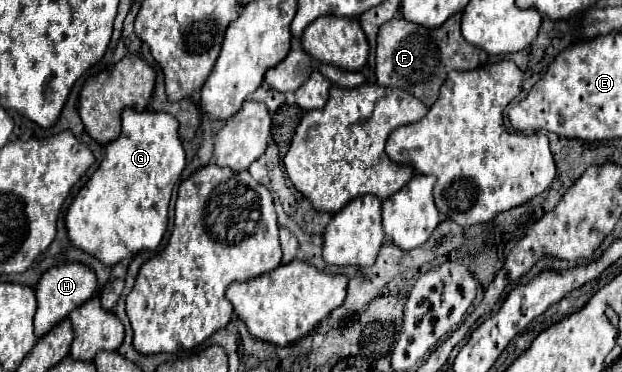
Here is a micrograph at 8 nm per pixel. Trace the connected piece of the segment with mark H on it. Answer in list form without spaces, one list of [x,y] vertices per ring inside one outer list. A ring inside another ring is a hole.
[[[63,263],[45,271],[35,287],[35,295],[39,301],[39,307],[35,313],[35,335],[43,337],[45,333],[49,333],[57,323],[67,319],[75,307],[89,301],[95,295],[95,289],[97,289],[95,273],[81,263]]]

